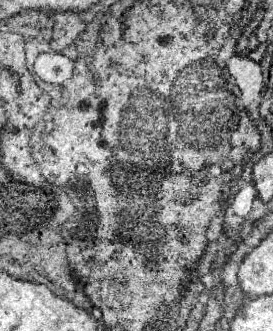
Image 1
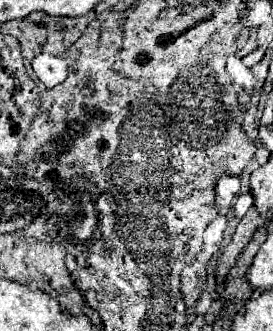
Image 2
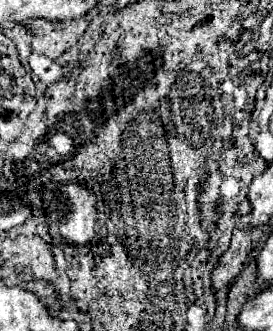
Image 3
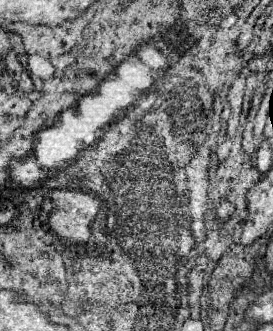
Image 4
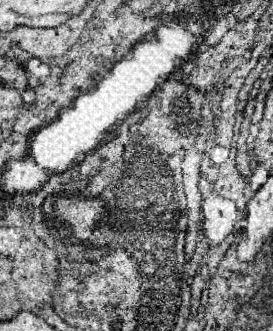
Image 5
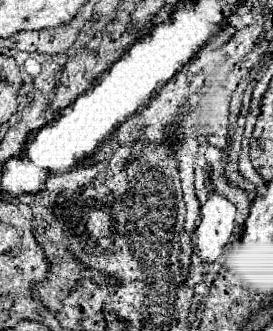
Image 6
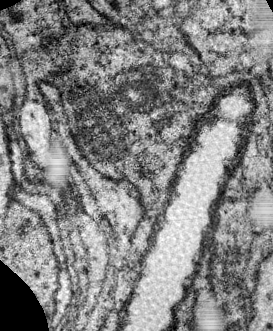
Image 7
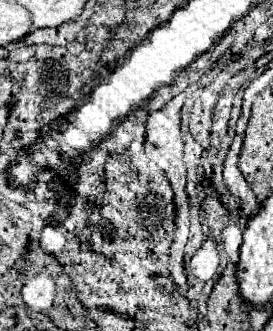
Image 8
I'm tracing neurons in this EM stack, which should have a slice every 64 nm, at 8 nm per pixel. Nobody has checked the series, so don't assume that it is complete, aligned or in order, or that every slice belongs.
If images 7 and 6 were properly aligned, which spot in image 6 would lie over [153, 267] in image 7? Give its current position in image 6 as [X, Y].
[168, 68]

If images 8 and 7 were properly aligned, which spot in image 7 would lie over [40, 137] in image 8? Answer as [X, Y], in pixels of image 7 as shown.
[235, 147]

